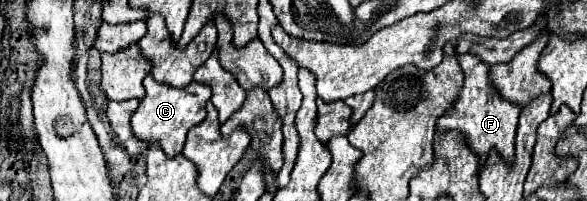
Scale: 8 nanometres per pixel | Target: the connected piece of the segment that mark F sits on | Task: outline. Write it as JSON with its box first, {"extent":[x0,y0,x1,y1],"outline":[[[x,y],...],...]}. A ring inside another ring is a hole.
{"extent":[437,53,521,163],"outline":[[[463,53],[457,59],[465,73],[465,83],[457,99],[453,101],[453,107],[441,119],[437,119],[437,127],[463,131],[467,135],[469,147],[479,155],[481,163],[485,163],[491,147],[495,147],[501,153],[501,157],[507,163],[511,163],[515,155],[515,131],[517,131],[521,107],[511,107],[513,103],[505,103],[505,99],[501,99],[497,91],[493,91],[493,83],[489,83],[489,65],[481,57]]]}

